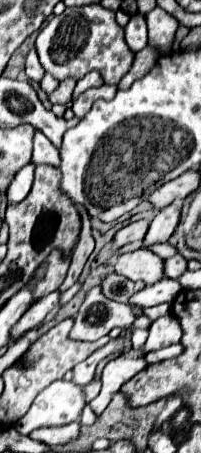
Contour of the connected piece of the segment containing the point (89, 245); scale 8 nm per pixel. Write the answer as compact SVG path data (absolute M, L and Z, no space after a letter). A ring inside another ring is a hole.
M79 207L79 213L81 213L81 221L83 221L81 237L79 237L79 243L77 243L77 247L75 247L75 251L73 251L67 277L65 277L65 281L59 285L59 293L67 291L67 289L79 279L79 275L81 275L81 271L83 271L83 265L85 265L85 261L89 259L89 255L91 255L91 251L93 251L93 247L95 247L95 241L93 241L93 237L91 237L91 219L89 219L89 215L85 213L83 207Z

